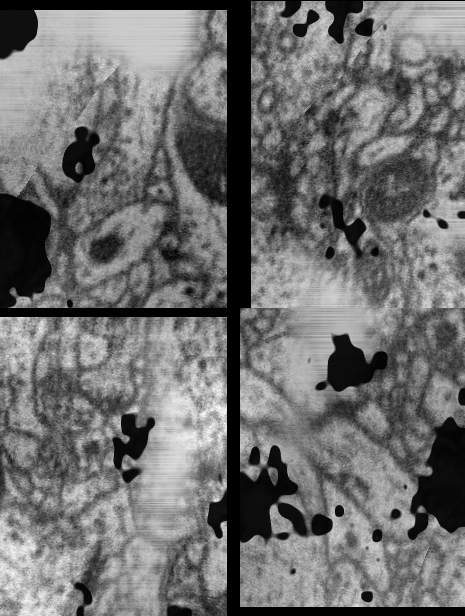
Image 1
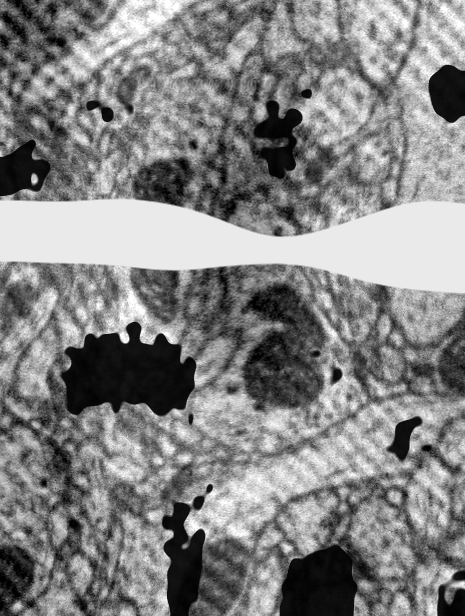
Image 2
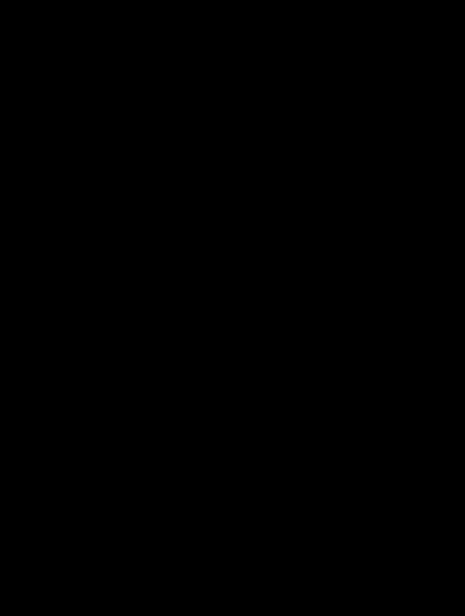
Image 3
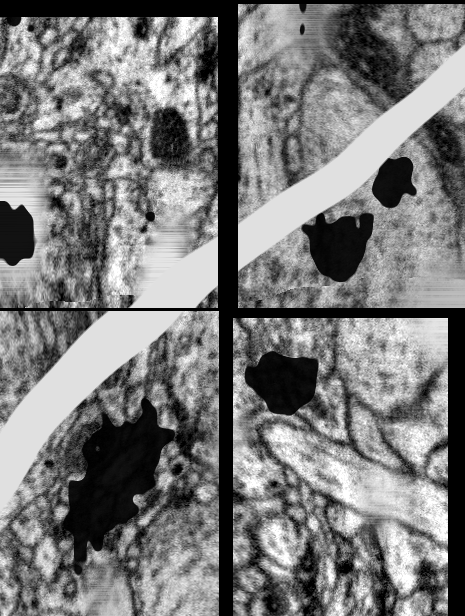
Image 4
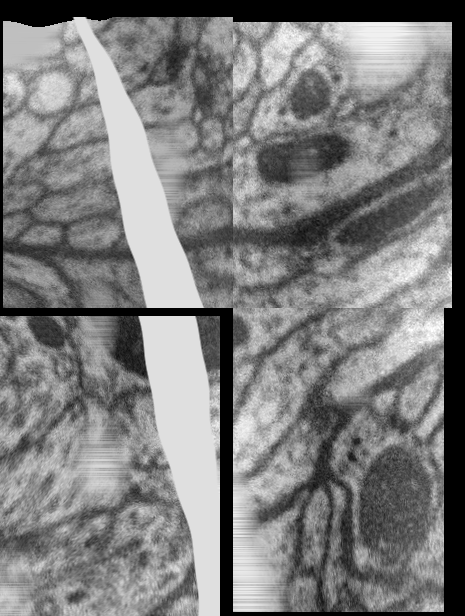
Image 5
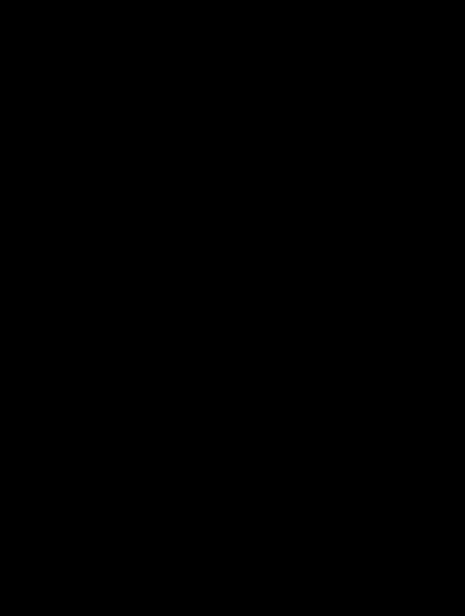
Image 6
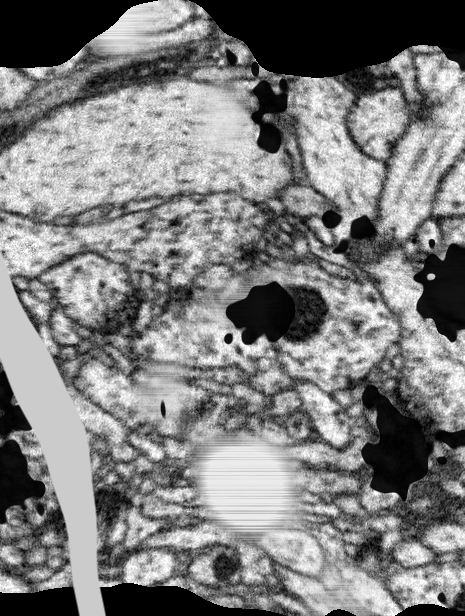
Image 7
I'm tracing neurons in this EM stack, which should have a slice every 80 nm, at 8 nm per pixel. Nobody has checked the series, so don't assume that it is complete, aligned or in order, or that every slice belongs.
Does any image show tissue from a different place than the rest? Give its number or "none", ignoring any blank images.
5

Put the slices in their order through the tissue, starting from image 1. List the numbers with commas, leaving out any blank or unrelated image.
1, 4, 7, 2

